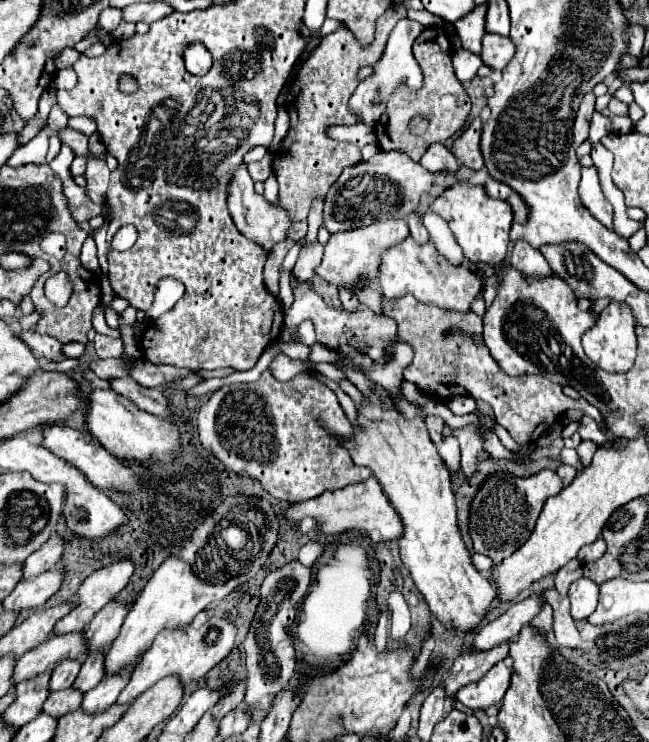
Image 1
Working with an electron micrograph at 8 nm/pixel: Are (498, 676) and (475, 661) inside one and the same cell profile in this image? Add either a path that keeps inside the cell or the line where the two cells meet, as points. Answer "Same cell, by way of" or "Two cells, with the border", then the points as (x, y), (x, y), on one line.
Two cells, with the border (455, 697), (456, 692), (458, 692), (458, 690), (462, 688), (462, 686), (466, 686), (466, 684), (481, 680), (498, 662), (503, 661)

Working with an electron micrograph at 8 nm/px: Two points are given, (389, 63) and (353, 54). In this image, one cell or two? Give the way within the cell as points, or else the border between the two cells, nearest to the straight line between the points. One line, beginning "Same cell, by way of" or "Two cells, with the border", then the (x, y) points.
Two cells, with the border (373, 67), (382, 58), (389, 35), (394, 26), (399, 21), (407, 18)

